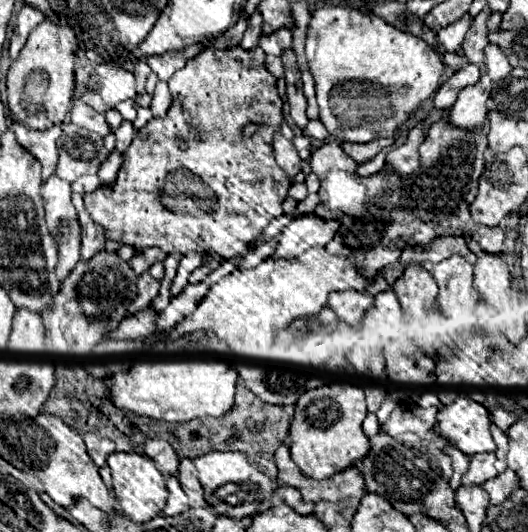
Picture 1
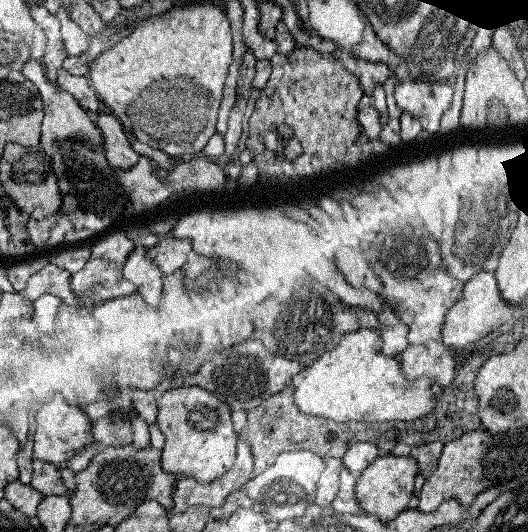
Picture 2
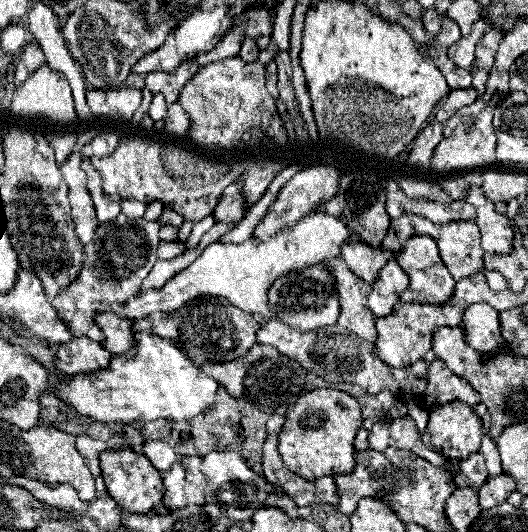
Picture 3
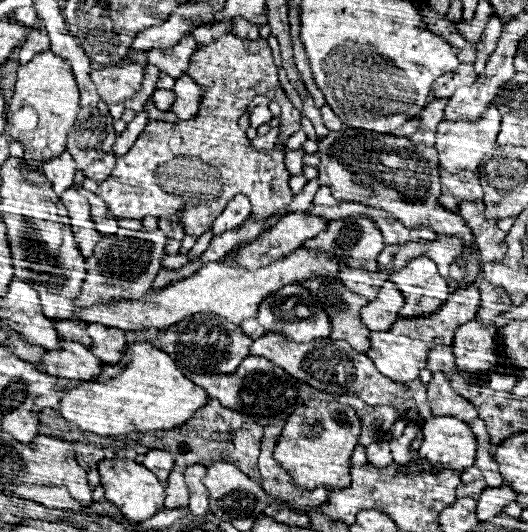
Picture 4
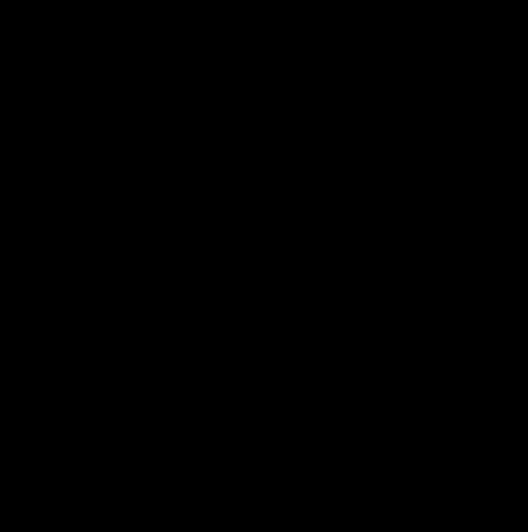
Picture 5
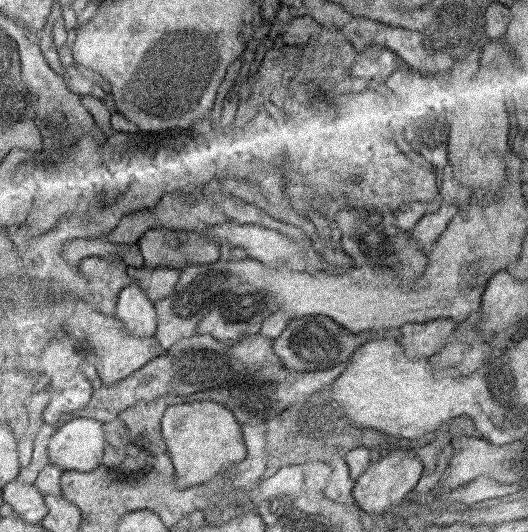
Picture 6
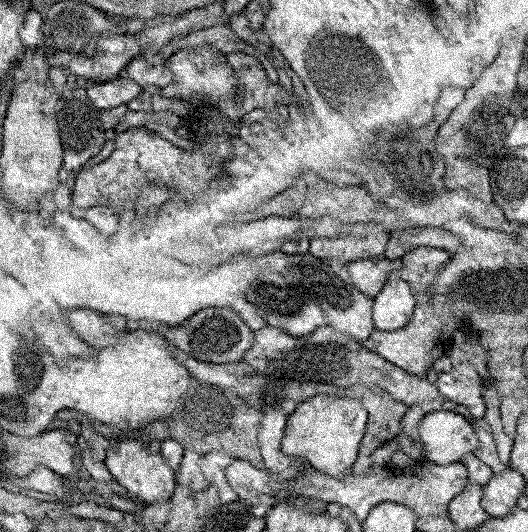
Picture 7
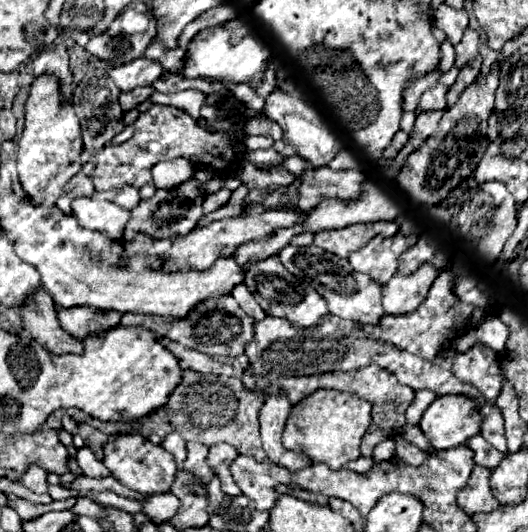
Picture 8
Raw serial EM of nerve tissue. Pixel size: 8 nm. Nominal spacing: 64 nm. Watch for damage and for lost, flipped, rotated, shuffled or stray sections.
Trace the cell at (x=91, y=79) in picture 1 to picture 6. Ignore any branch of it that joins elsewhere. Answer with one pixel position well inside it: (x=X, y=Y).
(x=413, y=89)

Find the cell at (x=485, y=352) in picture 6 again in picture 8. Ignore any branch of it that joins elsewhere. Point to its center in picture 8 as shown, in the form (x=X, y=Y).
(x=39, y=317)

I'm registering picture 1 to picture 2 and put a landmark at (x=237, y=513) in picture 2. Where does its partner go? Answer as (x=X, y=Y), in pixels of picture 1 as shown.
(x=287, y=508)

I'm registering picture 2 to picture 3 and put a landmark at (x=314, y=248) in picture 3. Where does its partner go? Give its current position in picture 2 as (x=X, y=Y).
(x=218, y=236)

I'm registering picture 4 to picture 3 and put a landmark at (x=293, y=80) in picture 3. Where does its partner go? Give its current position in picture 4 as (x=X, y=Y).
(x=297, y=53)

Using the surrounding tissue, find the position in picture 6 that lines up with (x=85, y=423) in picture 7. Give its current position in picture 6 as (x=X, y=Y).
(x=443, y=430)

